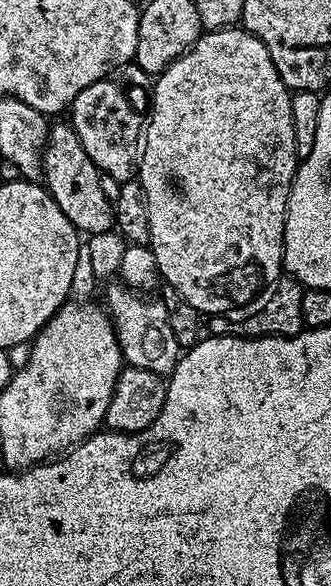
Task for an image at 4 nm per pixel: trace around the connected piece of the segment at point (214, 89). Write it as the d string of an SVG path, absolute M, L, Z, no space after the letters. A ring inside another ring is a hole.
M242 26L219 28L216 32L204 31L199 41L181 58L154 77L155 93L151 96L151 117L145 120L145 135L141 140L141 155L137 178L145 190L149 210L150 250L155 255L158 275L163 276L166 287L171 288L181 298L189 302L200 314L230 314L236 308L248 304L264 284L279 279L283 266L283 231L287 225L287 199L291 193L291 181L295 179L297 153L293 138L293 114L291 113L292 93L285 86L269 50L253 33Z

